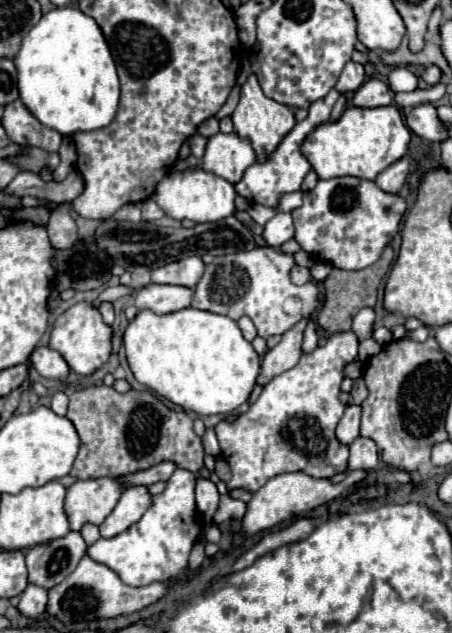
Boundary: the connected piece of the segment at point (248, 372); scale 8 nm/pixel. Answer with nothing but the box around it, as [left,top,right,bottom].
[124,307,260,415]

